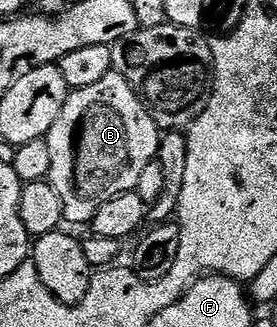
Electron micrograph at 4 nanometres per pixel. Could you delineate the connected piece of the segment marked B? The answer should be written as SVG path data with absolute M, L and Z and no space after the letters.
M111 71L100 79L100 83L92 83L92 87L76 89L67 97L56 123L52 123L45 138L48 151L52 154L49 182L60 194L60 203L64 203L64 218L74 225L93 222L96 211L108 203L108 199L116 199L116 195L135 192L140 183L140 175L144 167L152 163L158 155L160 130L154 122L154 115L146 107L146 102L138 96L138 92L119 73Z

